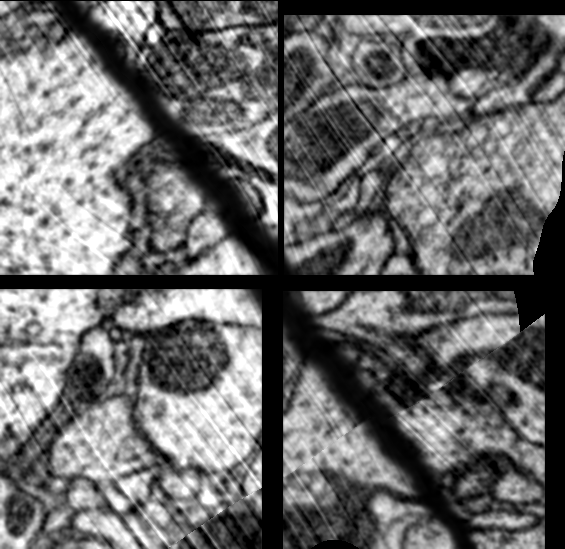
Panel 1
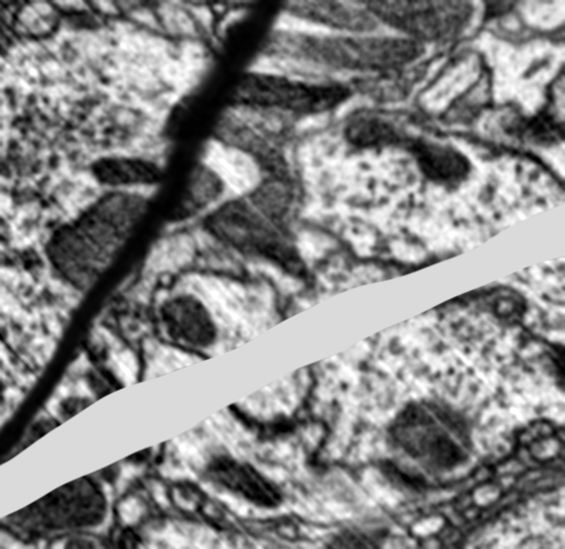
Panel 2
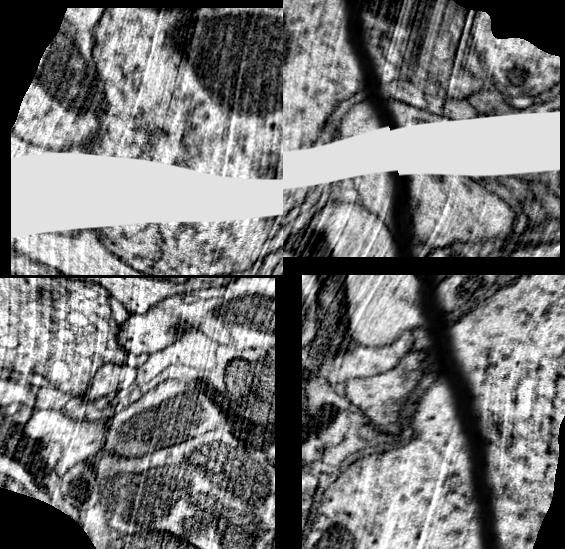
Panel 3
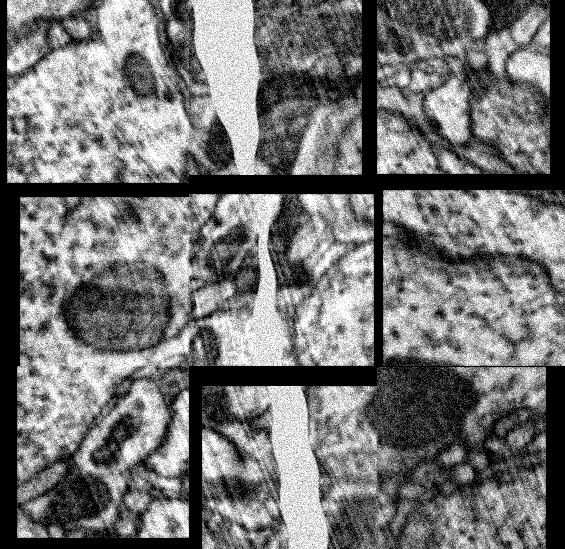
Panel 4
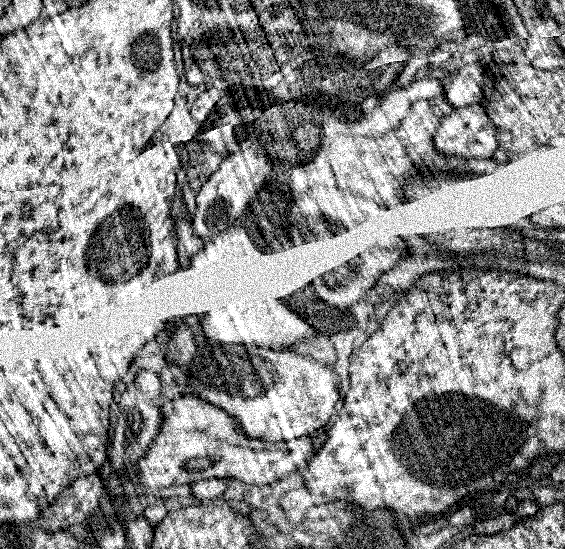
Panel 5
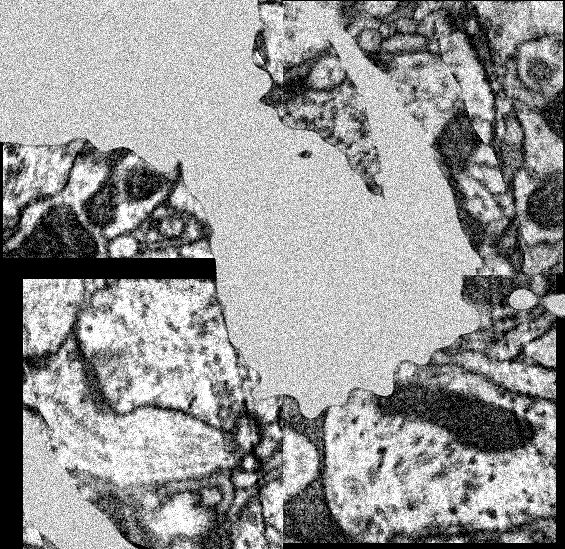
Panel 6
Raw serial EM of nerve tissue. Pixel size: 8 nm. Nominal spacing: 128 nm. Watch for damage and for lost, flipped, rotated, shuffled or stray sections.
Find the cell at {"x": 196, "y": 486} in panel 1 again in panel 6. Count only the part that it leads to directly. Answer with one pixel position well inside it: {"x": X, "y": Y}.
{"x": 171, "y": 226}

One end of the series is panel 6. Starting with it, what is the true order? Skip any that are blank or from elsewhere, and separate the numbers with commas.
6, 2, 4, 5, 3, 1

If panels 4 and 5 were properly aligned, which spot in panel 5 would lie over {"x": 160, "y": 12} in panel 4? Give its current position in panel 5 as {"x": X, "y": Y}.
{"x": 171, "y": 5}

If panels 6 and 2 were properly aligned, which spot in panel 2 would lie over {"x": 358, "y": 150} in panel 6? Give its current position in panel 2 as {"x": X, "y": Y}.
{"x": 97, "y": 116}

